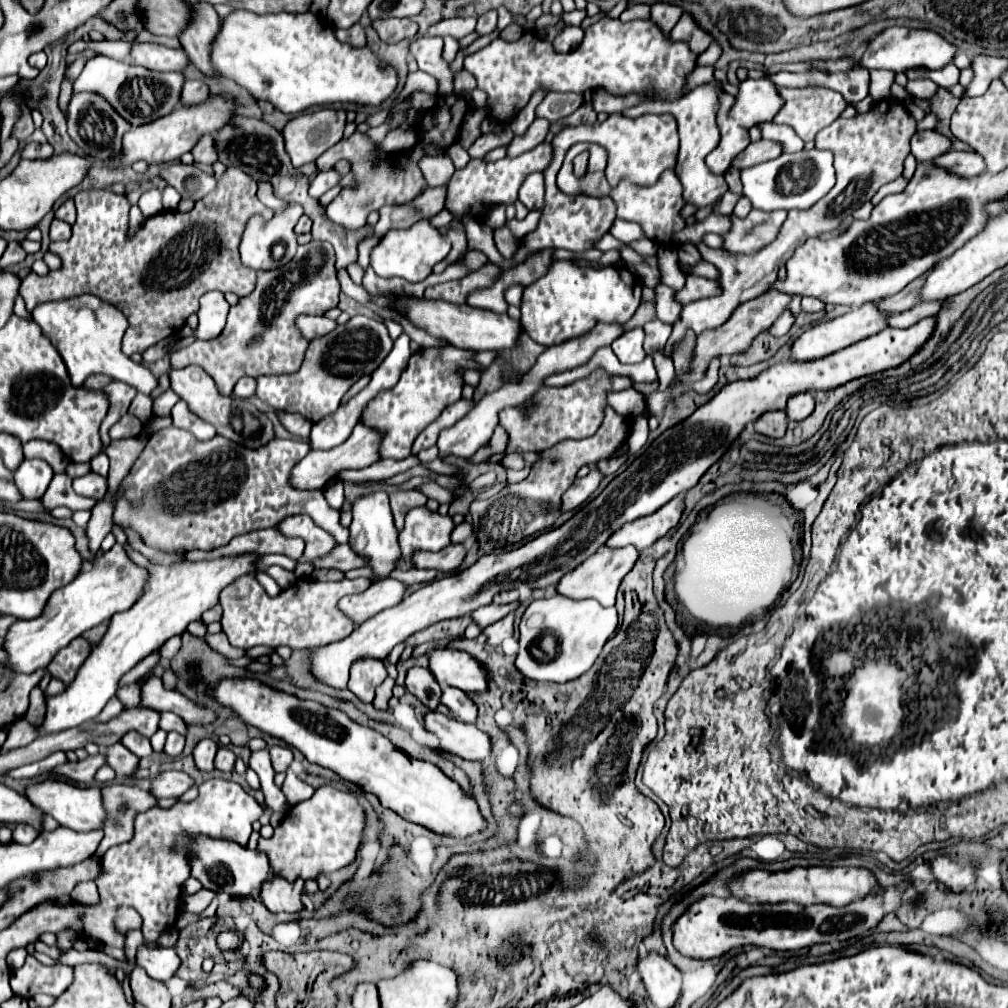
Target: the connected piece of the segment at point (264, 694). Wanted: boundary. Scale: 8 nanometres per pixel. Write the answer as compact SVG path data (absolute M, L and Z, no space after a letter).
M190 667L190 687L198 693L210 693L216 703L232 709L246 725L274 735L304 753L310 763L332 769L344 781L356 783L364 793L374 793L386 809L400 813L400 817L420 823L436 833L446 833L456 839L466 839L484 829L478 805L470 799L458 783L448 779L436 765L418 761L396 749L378 731L358 725L340 709L328 709L316 701L304 701L296 695L276 691L262 681L230 677L214 685L200 677L200 667Z

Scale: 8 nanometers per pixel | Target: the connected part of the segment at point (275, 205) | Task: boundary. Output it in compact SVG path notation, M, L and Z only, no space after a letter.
M258 181L258 199L260 199L268 209L272 209L274 213L278 213L280 209L286 207L284 201L280 201L280 199L274 197L272 187L270 187L270 183L266 183L266 181Z

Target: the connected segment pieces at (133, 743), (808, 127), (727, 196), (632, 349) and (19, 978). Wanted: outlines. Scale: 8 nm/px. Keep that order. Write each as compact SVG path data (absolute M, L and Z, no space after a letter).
M130 731L128 735L122 737L122 745L126 749L130 749L136 757L150 757L152 755L152 747L150 747L150 739L136 733L136 731Z
M780 87L780 95L786 103L774 117L774 123L790 125L802 141L812 141L814 135L836 121L848 105L840 93L826 87Z
M726 191L726 193L722 195L722 201L720 201L720 205L716 207L716 211L714 211L714 213L722 213L722 215L732 215L732 211L734 211L736 203L740 201L740 197L742 197L742 195L738 195L738 193Z
M636 327L632 331L624 331L624 335L614 339L612 349L622 363L628 363L628 365L640 363L646 357L642 349L642 341L644 341L644 329Z
M34 957L12 973L12 991L24 999L32 999L38 993L58 997L73 981L73 968L67 965L42 965Z

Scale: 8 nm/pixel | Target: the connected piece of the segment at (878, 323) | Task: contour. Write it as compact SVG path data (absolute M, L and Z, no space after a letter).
M866 303L842 317L836 317L832 321L824 321L824 323L816 323L812 325L808 331L804 331L792 345L792 355L790 359L792 361L810 361L810 359L820 359L820 357L826 357L834 351L840 351L842 347L848 347L856 341L862 341L870 335L876 335L878 331L886 329L888 327L888 317L890 313L886 311L880 311L876 303Z

